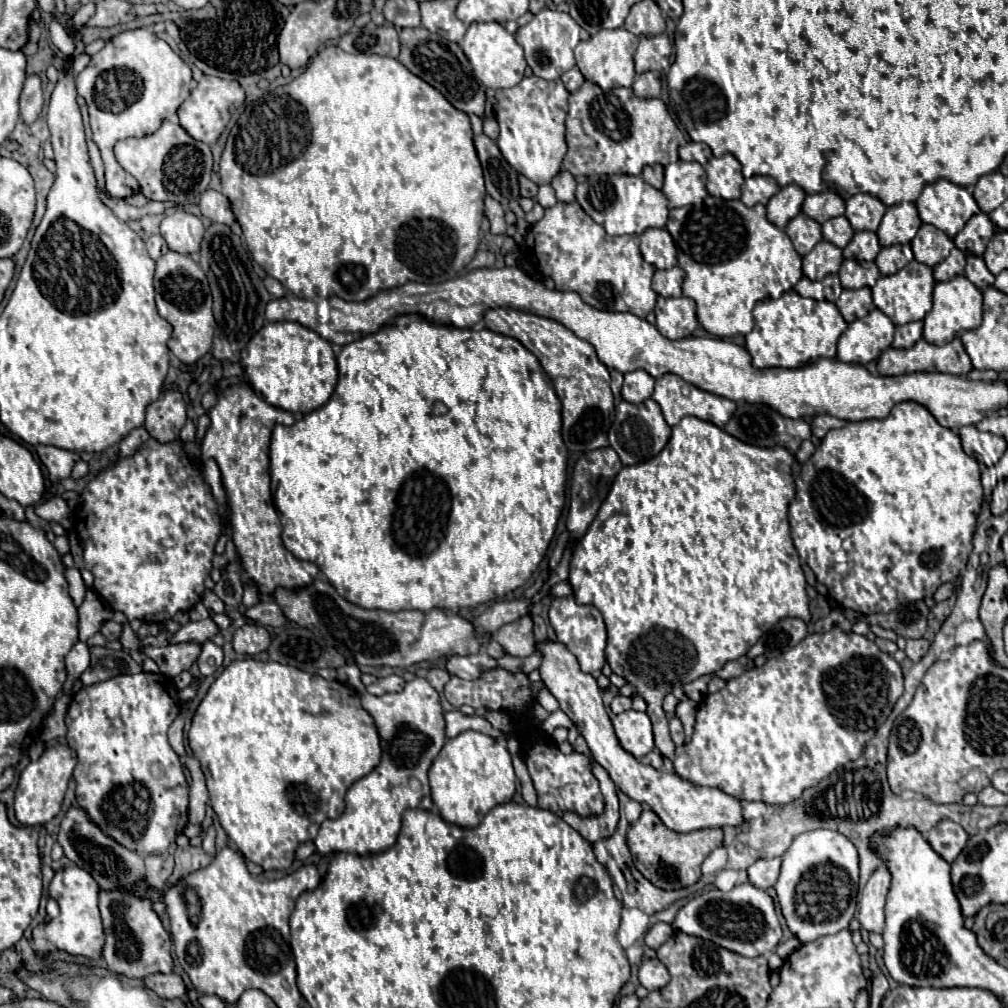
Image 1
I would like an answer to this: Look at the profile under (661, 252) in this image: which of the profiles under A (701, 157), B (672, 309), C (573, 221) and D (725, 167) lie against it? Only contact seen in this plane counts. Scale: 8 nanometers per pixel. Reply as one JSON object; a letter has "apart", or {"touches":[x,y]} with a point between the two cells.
{"A":"apart","B":"apart","C":{"touches":[642,255]},"D":"apart"}

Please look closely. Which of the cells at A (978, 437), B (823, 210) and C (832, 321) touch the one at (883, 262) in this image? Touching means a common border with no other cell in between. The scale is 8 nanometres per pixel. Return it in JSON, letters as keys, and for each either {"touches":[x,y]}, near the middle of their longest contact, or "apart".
{"A":"apart","B":"apart","C":"apart"}

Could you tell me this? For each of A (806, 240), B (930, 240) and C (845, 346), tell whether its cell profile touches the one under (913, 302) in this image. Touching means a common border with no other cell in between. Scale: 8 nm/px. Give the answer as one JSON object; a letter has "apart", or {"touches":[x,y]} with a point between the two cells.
{"A":"apart","B":{"touches":[923,263]},"C":{"touches":[886,316]}}

